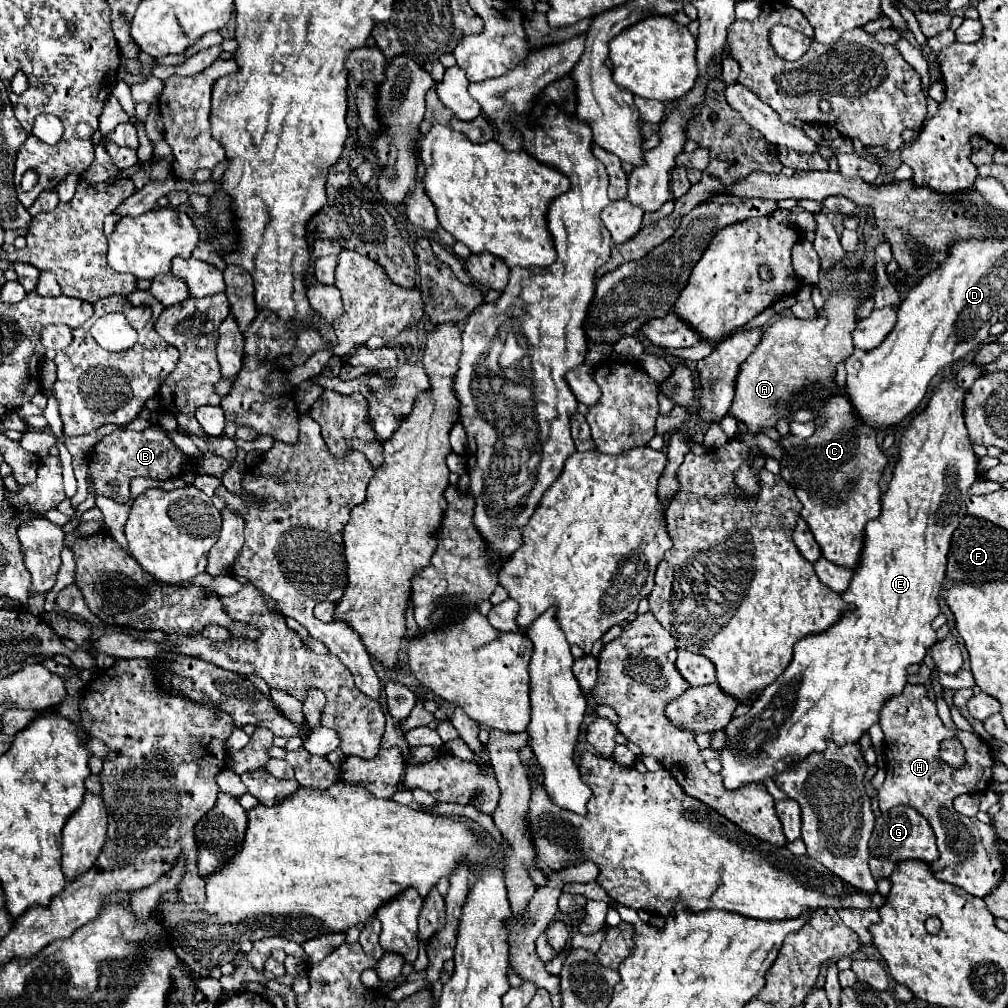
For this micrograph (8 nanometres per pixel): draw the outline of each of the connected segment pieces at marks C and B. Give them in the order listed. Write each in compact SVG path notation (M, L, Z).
M835 395L825 405L817 405L815 401L811 403L817 413L817 431L809 439L801 439L795 435L785 435L779 443L785 447L785 457L781 459L781 477L793 485L799 501L803 503L801 517L809 523L813 535L817 537L817 543L821 547L821 553L827 561L845 567L845 569L857 569L859 559L861 559L861 549L863 549L863 535L865 535L865 525L871 519L877 519L881 513L881 491L879 491L879 479L883 475L883 469L887 465L887 457L883 451L877 447L875 441L875 431L863 425L863 421L853 413L853 407L849 407L847 397Z
M149 427L145 431L113 431L111 435L103 437L87 457L87 467L93 481L93 495L109 497L115 503L125 505L131 499L129 481L135 477L149 477L149 479L173 479L179 475L183 465L189 463L189 457L177 449L167 435L159 427Z

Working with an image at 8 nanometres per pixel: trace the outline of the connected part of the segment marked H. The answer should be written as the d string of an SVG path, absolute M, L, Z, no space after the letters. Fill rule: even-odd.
M905 685L901 697L885 703L881 709L879 725L885 733L885 757L887 757L887 777L879 789L879 809L887 811L897 805L907 805L921 813L935 837L939 859L929 865L933 875L941 881L961 887L963 891L985 897L989 895L1005 875L1005 857L997 849L997 837L989 831L989 825L981 823L977 817L965 817L953 809L953 799L963 793L981 793L991 783L993 757L987 743L979 735L965 731L947 729L935 709L935 703L927 697L923 685ZM943 739L959 739L965 747L965 763L957 769L947 765L939 757L939 747Z

